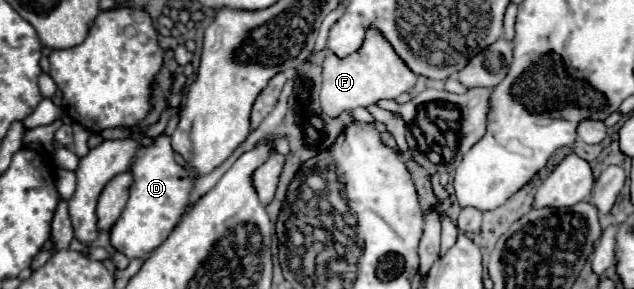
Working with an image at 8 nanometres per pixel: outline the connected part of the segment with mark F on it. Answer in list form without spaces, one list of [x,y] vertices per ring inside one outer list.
[[[374,26],[366,28],[364,44],[344,58],[336,54],[328,54],[322,64],[322,92],[320,102],[322,110],[328,116],[338,116],[340,112],[348,112],[356,106],[376,104],[380,98],[396,98],[402,92],[410,92],[416,84],[416,74],[406,66],[406,62],[396,54],[392,44],[382,36],[382,32]]]

